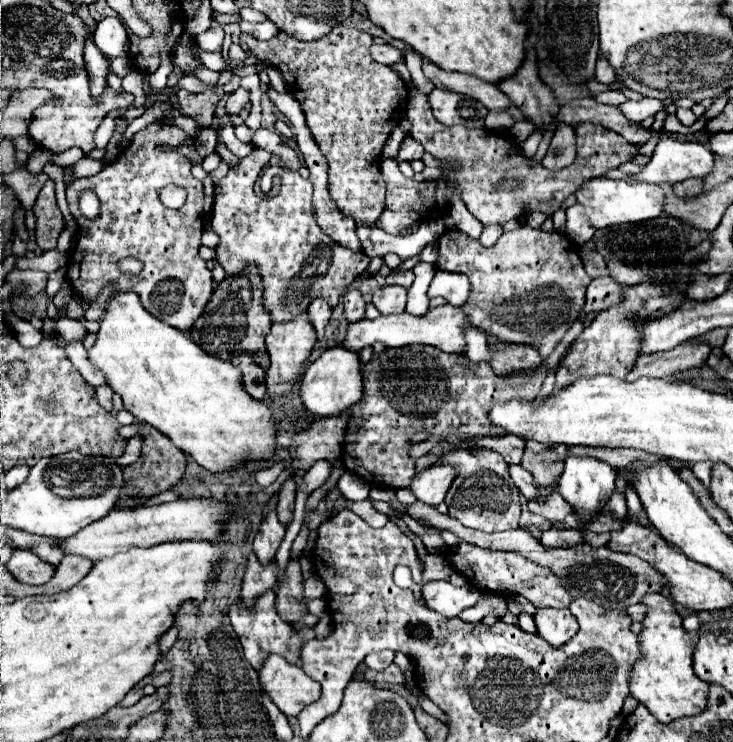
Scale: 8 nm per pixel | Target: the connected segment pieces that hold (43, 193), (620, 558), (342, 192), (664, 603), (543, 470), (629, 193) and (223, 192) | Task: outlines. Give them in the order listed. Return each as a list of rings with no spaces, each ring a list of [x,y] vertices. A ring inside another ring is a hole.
[[[52,178],[46,180],[44,188],[40,190],[32,212],[36,216],[36,242],[38,242],[38,246],[42,250],[56,248],[56,240],[64,230],[64,220],[62,220],[62,214],[56,206]]]
[[[406,504],[404,506],[406,514],[426,526],[438,528],[438,530],[450,530],[452,534],[456,534],[460,540],[468,542],[468,544],[476,544],[482,548],[490,548],[490,550],[502,550],[502,552],[514,552],[520,554],[540,566],[550,568],[556,576],[560,576],[560,584],[568,590],[568,594],[572,598],[588,598],[596,604],[600,604],[602,608],[608,610],[624,610],[630,604],[626,604],[626,598],[634,600],[636,598],[636,590],[634,586],[640,586],[640,580],[646,580],[646,584],[652,588],[654,578],[654,570],[644,564],[640,558],[632,556],[632,554],[620,554],[620,552],[612,552],[608,548],[592,548],[588,544],[578,544],[578,546],[570,546],[570,548],[544,548],[536,538],[532,538],[526,530],[516,528],[516,530],[506,530],[506,532],[482,532],[482,530],[472,530],[472,528],[464,528],[456,518],[448,516],[448,514],[440,514],[434,506],[428,504]]]
[[[342,24],[316,42],[300,42],[286,32],[270,40],[240,34],[240,40],[256,58],[280,68],[288,92],[300,102],[306,124],[328,160],[330,198],[338,210],[358,226],[376,226],[386,202],[380,152],[406,108],[406,82],[392,68],[374,62],[370,56],[372,36],[368,32]]]
[[[646,594],[642,604],[648,608],[648,612],[638,634],[640,658],[630,670],[630,694],[660,722],[672,722],[680,716],[692,716],[704,710],[708,684],[702,682],[692,670],[692,652],[698,634],[682,628],[680,614],[676,612],[672,600],[668,600],[664,594]]]
[[[532,440],[526,442],[526,450],[520,466],[534,476],[534,482],[540,492],[540,496],[536,498],[538,504],[544,504],[556,492],[554,484],[560,478],[560,472],[564,470],[566,454],[568,454],[568,446],[564,444],[536,444]],[[536,448],[546,448],[546,450],[536,450]]]
[[[608,178],[590,180],[588,184],[584,184],[584,188],[580,188],[580,192],[576,192],[576,198],[578,202],[566,210],[568,216],[566,236],[580,246],[592,238],[596,228],[658,218],[664,214],[666,204],[666,194],[658,184],[650,182],[630,184],[626,180],[608,180]]]
[[[254,148],[216,184],[212,230],[220,236],[216,258],[226,274],[236,276],[246,264],[256,262],[264,280],[264,306],[272,320],[290,320],[296,312],[304,312],[316,296],[322,296],[334,308],[354,278],[366,270],[370,258],[336,244],[324,234],[312,206],[312,182],[296,170],[276,166],[282,178],[280,192],[272,198],[256,196],[254,183],[270,158],[266,150]]]

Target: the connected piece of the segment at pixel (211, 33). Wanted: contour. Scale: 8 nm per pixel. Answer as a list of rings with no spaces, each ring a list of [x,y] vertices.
[[[220,26],[216,28],[210,28],[206,32],[202,32],[198,38],[196,38],[198,46],[204,50],[204,52],[220,52],[222,50],[222,44],[224,44],[224,30]]]

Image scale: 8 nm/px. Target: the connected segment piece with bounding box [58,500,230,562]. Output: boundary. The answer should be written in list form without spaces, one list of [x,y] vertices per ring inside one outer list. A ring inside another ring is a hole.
[[[174,500],[160,506],[138,506],[138,508],[114,508],[108,518],[98,520],[76,532],[70,538],[58,540],[58,548],[64,554],[84,556],[98,562],[106,556],[126,552],[134,546],[150,548],[164,542],[184,542],[184,540],[210,540],[220,534],[220,524],[230,510],[224,504],[212,500]]]

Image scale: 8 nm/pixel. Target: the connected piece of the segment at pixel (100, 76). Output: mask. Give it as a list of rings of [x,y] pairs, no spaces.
[[[88,36],[84,42],[84,62],[86,62],[86,72],[90,78],[90,92],[96,104],[100,104],[102,92],[106,88],[106,78],[108,78],[108,60],[106,56],[96,48],[94,40]]]

